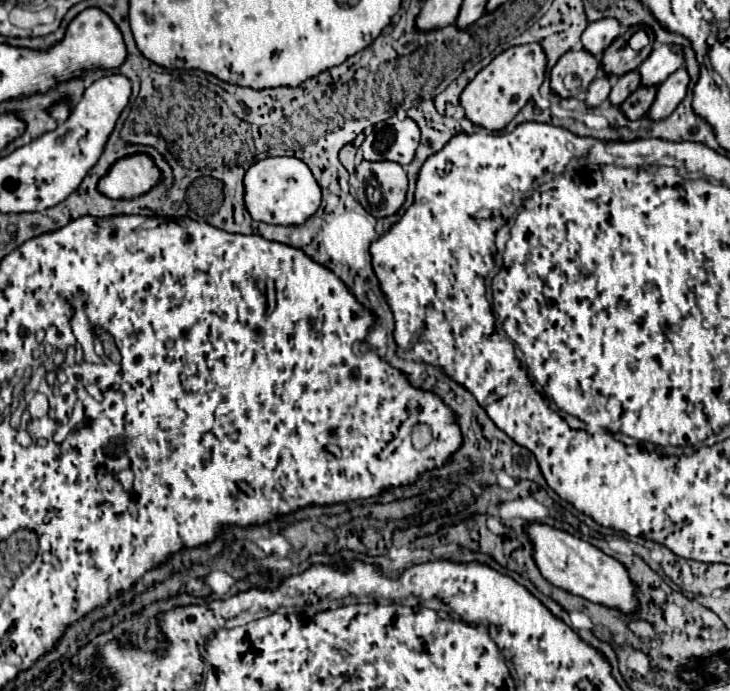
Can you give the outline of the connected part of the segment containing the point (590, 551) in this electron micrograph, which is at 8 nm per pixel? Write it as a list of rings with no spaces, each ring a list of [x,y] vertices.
[[[543,524],[527,526],[527,534],[535,546],[535,562],[541,574],[555,586],[569,590],[571,594],[583,596],[591,602],[605,604],[611,608],[619,608],[623,614],[631,614],[637,608],[635,586],[621,562],[603,554],[599,548]]]

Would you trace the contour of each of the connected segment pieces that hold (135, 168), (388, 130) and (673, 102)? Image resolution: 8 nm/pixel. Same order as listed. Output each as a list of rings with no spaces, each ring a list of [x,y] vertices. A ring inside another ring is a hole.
[[[131,154],[119,158],[99,180],[97,190],[107,198],[131,200],[147,194],[161,182],[161,170],[149,154]]]
[[[391,116],[375,130],[373,138],[363,140],[361,144],[363,160],[369,162],[391,160],[405,166],[415,156],[415,150],[419,146],[419,136],[421,132],[411,118],[399,120],[397,116]]]
[[[679,68],[677,72],[673,72],[673,76],[669,76],[657,88],[655,102],[649,108],[647,116],[651,120],[663,120],[665,116],[669,116],[669,112],[673,112],[673,108],[677,108],[677,104],[685,98],[687,86],[689,86],[689,76],[687,76],[685,68]]]

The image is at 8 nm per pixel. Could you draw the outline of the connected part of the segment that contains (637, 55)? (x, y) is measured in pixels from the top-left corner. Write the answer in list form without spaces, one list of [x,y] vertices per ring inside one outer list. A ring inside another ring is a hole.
[[[619,36],[601,56],[601,70],[607,76],[623,76],[625,72],[633,72],[639,64],[649,56],[649,50],[635,52],[629,44],[623,44],[623,36]]]

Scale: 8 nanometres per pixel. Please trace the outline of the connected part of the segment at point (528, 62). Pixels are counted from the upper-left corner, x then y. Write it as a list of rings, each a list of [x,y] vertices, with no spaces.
[[[539,44],[513,46],[501,52],[461,92],[459,104],[465,110],[465,118],[489,132],[503,130],[515,118],[515,114],[533,98],[533,94],[539,92],[539,86],[545,78],[545,66],[545,52]]]

